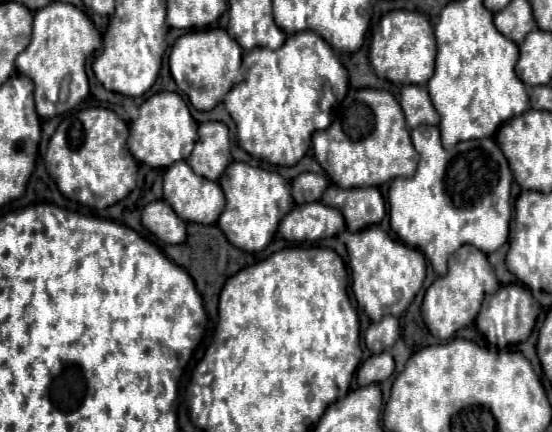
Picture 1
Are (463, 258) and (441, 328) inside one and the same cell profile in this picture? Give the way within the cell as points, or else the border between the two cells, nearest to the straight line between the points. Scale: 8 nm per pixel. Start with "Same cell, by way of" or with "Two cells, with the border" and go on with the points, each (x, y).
Same cell, by way of (444, 289), (447, 323)

